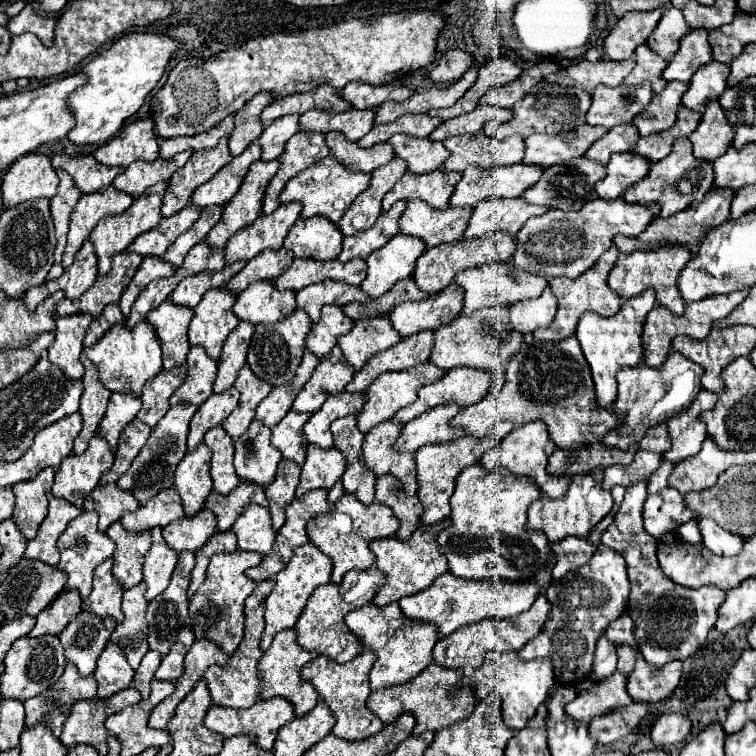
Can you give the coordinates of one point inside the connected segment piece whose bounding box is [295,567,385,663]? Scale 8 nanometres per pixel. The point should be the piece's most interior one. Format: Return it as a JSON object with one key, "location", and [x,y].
{"location":[321,627]}

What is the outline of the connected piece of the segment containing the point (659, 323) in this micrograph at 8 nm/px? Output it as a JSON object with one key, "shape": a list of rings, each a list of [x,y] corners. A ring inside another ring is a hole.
{"shape":[[[741,289],[737,293],[727,293],[725,297],[707,297],[705,301],[697,301],[693,305],[685,307],[683,315],[673,315],[669,309],[665,309],[663,305],[655,305],[653,311],[647,315],[645,321],[645,329],[643,329],[643,349],[645,349],[645,363],[649,367],[661,367],[663,361],[669,355],[671,349],[671,341],[677,335],[689,335],[693,339],[705,339],[713,327],[715,321],[727,317],[745,297],[747,297],[749,289]]]}

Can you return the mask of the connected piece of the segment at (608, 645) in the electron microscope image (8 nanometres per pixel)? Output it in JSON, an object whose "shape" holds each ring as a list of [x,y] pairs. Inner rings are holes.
{"shape":[[[603,635],[603,637],[599,637],[599,641],[597,641],[591,677],[593,677],[595,681],[603,681],[603,679],[607,679],[609,675],[613,675],[615,669],[617,669],[615,643],[611,643],[611,641]]]}

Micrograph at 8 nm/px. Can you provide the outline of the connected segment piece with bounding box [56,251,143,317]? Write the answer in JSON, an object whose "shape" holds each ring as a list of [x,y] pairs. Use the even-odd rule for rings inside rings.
{"shape":[[[129,251],[119,253],[117,257],[113,257],[113,267],[107,275],[99,277],[78,300],[65,298],[57,303],[56,313],[65,316],[79,311],[99,317],[107,305],[119,303],[123,291],[127,289],[137,267],[141,265],[141,259],[143,257],[139,257],[137,253],[129,253]]]}

